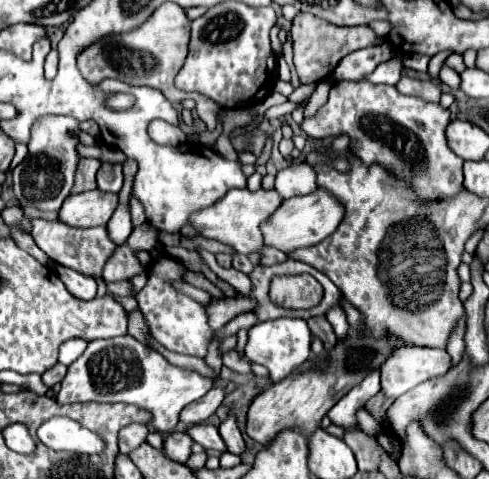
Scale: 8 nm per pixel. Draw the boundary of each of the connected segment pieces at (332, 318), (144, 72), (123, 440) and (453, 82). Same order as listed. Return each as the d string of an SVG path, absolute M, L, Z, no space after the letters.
M340 306L330 308L326 312L326 318L328 318L328 322L332 324L332 328L334 328L334 332L338 336L344 336L348 332L348 320L346 320L346 314L344 314L344 310Z
M164 2L138 28L130 32L122 32L122 34L102 36L98 42L80 50L78 66L80 66L82 76L90 82L100 82L104 78L116 78L132 86L150 86L150 88L160 90L172 104L180 104L192 98L198 106L196 108L198 116L206 122L208 130L214 130L216 114L220 108L208 96L198 94L198 92L182 92L174 84L174 78L180 72L186 52L188 52L188 34L190 34L190 20L186 18L184 10L174 2Z
M128 424L118 434L120 452L130 454L132 450L136 450L140 444L146 442L146 436L148 436L148 426L144 426L144 424Z
M444 66L440 70L440 80L444 84L448 84L452 90L458 90L460 88L460 74L454 68L450 68L450 66Z

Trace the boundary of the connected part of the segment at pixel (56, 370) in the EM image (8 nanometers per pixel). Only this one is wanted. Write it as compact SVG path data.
M56 364L54 368L50 368L48 372L42 374L42 380L44 380L44 384L46 384L48 388L52 388L54 384L58 384L58 382L64 378L64 374L66 374L66 366Z

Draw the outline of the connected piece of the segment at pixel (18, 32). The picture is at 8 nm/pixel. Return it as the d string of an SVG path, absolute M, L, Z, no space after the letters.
M14 24L14 52L22 58L22 60L30 60L32 58L32 44L46 36L42 26L36 24Z

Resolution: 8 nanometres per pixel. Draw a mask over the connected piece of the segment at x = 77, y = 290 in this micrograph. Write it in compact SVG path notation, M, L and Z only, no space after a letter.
M56 266L56 272L60 276L60 280L64 282L64 286L80 300L92 300L97 294L97 283L94 278L64 268L64 266Z

